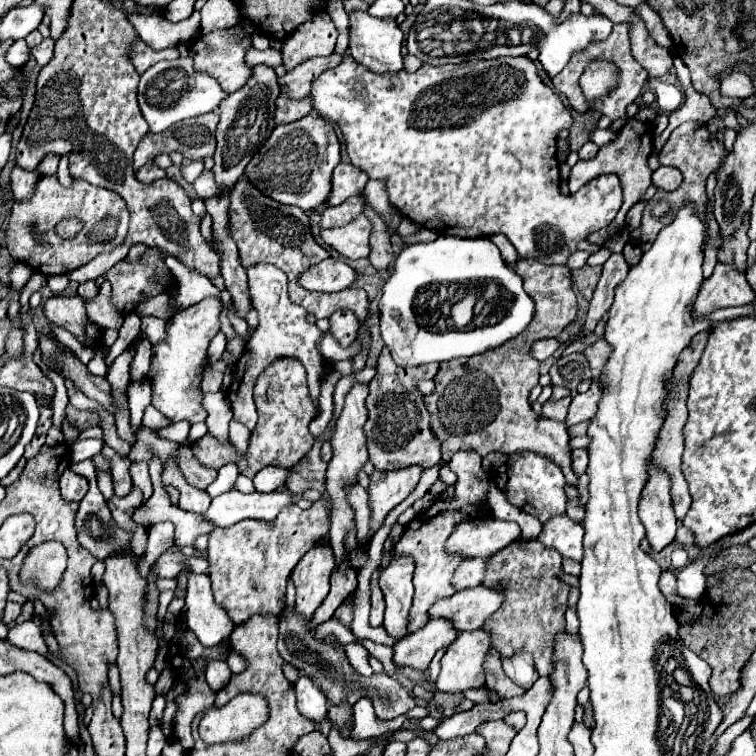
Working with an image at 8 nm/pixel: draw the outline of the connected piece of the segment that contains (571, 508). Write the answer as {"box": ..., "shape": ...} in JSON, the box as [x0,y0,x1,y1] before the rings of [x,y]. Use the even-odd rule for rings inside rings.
{"box":[566,484,584,522],"shape":[[[566,484],[566,496],[568,496],[568,502],[566,502],[566,514],[580,522],[584,520],[584,510],[580,508],[580,498],[578,498],[578,490],[572,486],[572,484]]]}

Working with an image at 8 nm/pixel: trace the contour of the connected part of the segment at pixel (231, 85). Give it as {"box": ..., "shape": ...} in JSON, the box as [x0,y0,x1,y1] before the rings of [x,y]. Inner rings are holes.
{"box":[188,26,252,92],"shape":[[[234,26],[232,30],[214,30],[209,34],[200,34],[200,38],[188,48],[188,56],[194,60],[194,68],[198,68],[198,72],[206,72],[208,76],[214,76],[224,92],[234,92],[242,88],[252,74],[252,68],[248,68],[244,62],[246,48],[252,46],[252,40],[248,38],[244,42],[236,42],[230,38],[232,32],[242,32],[242,28]]]}

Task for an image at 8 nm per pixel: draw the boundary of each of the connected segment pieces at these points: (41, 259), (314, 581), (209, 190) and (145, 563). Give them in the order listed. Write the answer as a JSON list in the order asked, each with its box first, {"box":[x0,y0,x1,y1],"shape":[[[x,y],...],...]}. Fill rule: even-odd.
[{"box":[6,174,128,276],"shape":[[[56,174],[40,176],[34,196],[26,202],[16,202],[10,212],[10,220],[6,226],[6,248],[14,260],[24,262],[36,272],[44,276],[50,274],[68,274],[84,264],[88,264],[94,256],[108,252],[120,246],[128,232],[128,208],[126,202],[110,190],[92,186],[84,180],[72,180],[70,188],[64,188],[58,182]],[[62,218],[80,218],[82,230],[72,240],[62,240],[56,236],[54,226]]]},{"box":[292,546,334,618],"shape":[[[312,546],[292,572],[296,584],[296,612],[310,618],[330,590],[334,554],[330,546]]]},{"box":[192,170,218,198],"shape":[[[204,170],[194,182],[192,182],[194,190],[198,192],[200,198],[212,198],[214,194],[218,194],[218,186],[214,182],[214,174],[210,170]]]},{"box":[138,522,175,577],"shape":[[[163,522],[149,528],[146,554],[138,561],[138,572],[147,577],[151,565],[170,547],[174,545],[175,526]]]}]

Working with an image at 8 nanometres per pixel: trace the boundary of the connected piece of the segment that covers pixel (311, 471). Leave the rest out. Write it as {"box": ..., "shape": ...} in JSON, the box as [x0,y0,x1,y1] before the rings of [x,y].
{"box":[284,438,328,494],"shape":[[[316,438],[314,446],[306,454],[306,460],[300,460],[290,470],[290,476],[286,478],[284,484],[292,494],[302,494],[308,488],[324,492],[324,476],[326,476],[328,464],[320,460],[320,446],[322,446],[322,442],[320,442],[320,438]]]}

